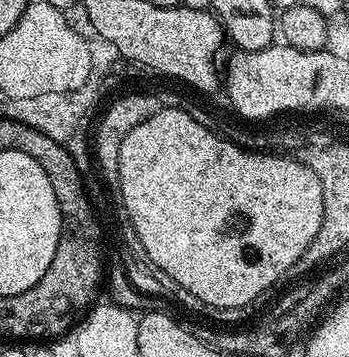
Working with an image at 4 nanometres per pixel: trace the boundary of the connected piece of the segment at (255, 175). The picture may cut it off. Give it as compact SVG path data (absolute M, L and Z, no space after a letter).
M158 108L151 119L143 119L135 131L127 139L123 139L123 147L119 147L118 178L121 181L123 203L126 214L137 232L136 244L141 244L143 252L157 269L162 269L181 289L186 289L193 297L198 297L205 305L213 309L241 309L249 305L264 289L269 289L277 280L285 277L287 267L307 251L311 239L319 231L324 217L323 183L312 165L304 160L296 161L293 157L277 157L273 151L254 151L242 149L236 143L209 128L204 120L196 121L182 109Z

